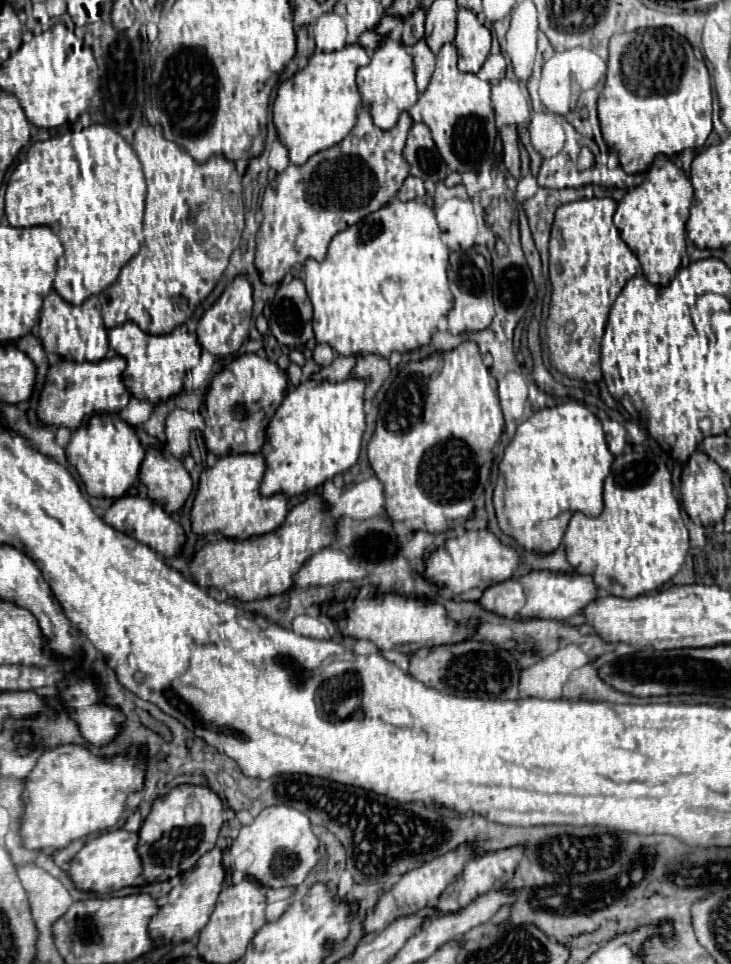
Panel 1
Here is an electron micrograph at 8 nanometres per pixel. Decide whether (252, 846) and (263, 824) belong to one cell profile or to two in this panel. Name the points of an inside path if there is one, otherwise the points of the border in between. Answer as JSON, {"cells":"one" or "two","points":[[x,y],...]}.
{"cells":"one","points":[[263,837]]}

